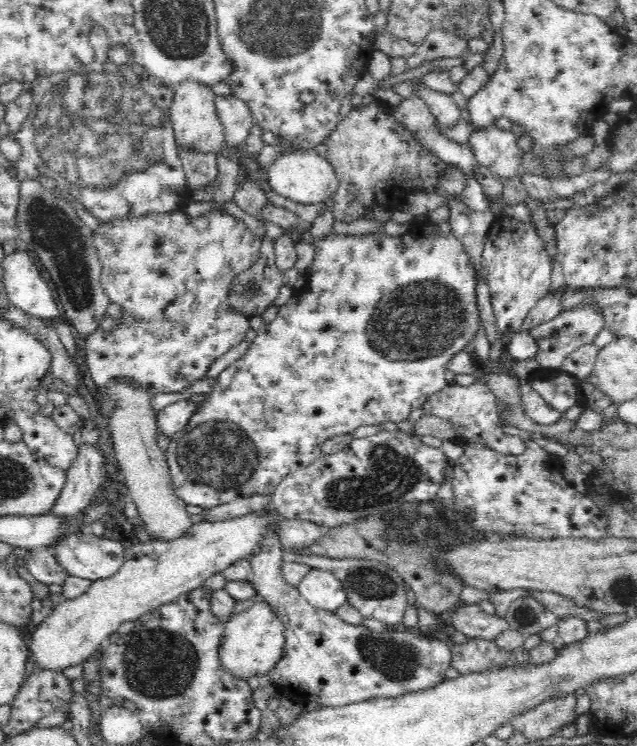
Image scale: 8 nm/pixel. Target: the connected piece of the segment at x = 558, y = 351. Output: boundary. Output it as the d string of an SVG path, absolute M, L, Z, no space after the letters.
M586 306L584 310L570 310L557 315L552 322L534 328L532 336L538 343L540 352L535 356L536 362L543 368L561 369L566 357L577 348L585 344L592 344L600 329L605 326L604 320L598 310L593 306Z

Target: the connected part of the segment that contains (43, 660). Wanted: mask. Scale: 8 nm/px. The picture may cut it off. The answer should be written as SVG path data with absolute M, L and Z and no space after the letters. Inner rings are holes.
M254 513L228 522L200 522L190 525L190 528L169 541L156 540L148 544L134 544L126 550L126 560L122 563L116 574L93 581L88 592L74 598L66 598L53 608L52 613L45 618L38 618L36 629L30 638L28 646L28 670L40 669L41 672L62 673L62 670L82 664L90 654L107 642L107 637L120 628L124 622L135 621L148 611L172 602L180 594L202 586L208 578L234 564L236 561L249 558L256 550L256 542L260 540L260 532L264 526L269 525L269 520L256 516Z

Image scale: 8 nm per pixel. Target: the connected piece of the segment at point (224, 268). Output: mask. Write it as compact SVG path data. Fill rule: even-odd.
M180 210L169 213L152 212L140 215L114 216L110 220L100 223L96 230L93 230L93 242L101 264L98 273L101 286L109 299L109 305L118 304L120 306L120 318L118 318L118 324L112 330L103 330L98 326L85 335L85 360L90 369L90 376L98 388L106 390L109 386L126 385L132 386L133 389L144 390L144 392L151 395L156 393L184 393L190 390L196 382L208 375L210 368L212 368L211 366L215 364L216 360L224 356L229 350L232 350L237 344L246 340L246 332L250 330L250 320L248 320L246 313L232 308L230 289L232 289L234 280L240 274L248 272L260 260L260 254L263 249L261 247L261 239L255 237L250 229L234 215L211 210L194 218L194 216L184 213L184 210Z

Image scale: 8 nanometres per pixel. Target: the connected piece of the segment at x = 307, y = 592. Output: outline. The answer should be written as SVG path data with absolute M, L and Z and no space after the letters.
M310 568L297 583L298 592L318 609L333 612L347 602L344 587L340 581L327 570Z

